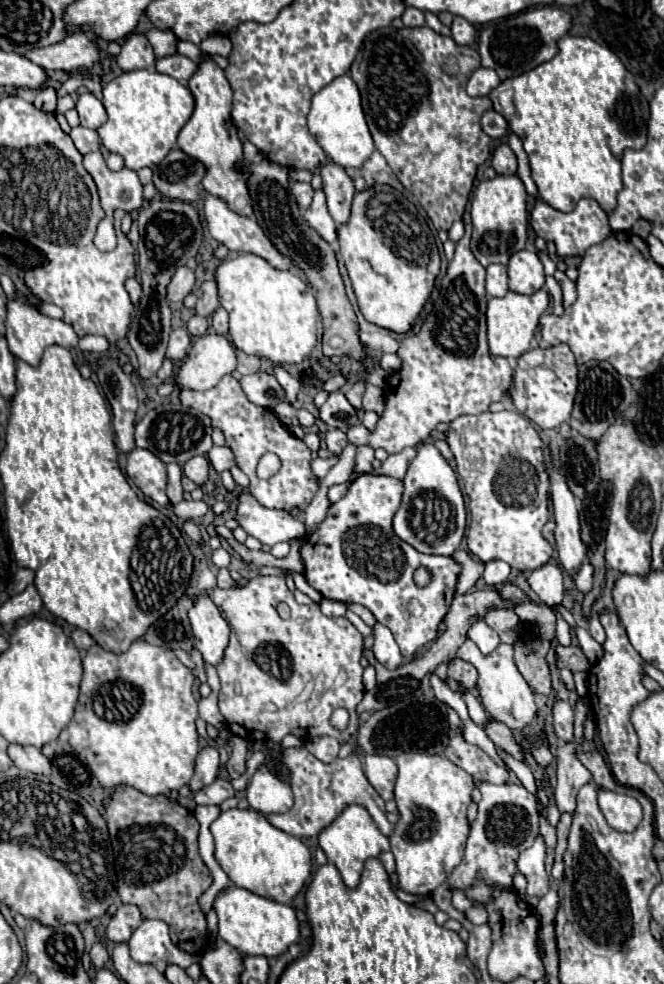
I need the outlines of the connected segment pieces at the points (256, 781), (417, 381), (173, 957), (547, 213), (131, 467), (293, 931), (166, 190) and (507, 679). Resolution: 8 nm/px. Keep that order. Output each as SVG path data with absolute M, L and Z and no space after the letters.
M262 764L252 776L246 788L246 798L250 802L250 808L264 816L284 814L294 804L290 784L284 778L278 778L274 772L270 772L266 764Z
M472 224L465 225L462 240L456 244L456 254L448 266L448 272L442 280L440 298L434 302L432 312L428 314L422 330L400 344L398 356L402 358L402 368L388 378L384 388L386 394L386 410L378 420L374 432L368 432L362 424L358 428L348 430L348 442L354 446L370 444L372 448L384 448L388 454L398 454L408 446L418 446L426 442L432 430L440 422L452 422L462 414L480 414L486 412L492 402L500 402L506 398L506 388L512 380L512 366L496 366L494 356L488 352L486 342L486 288L484 288L484 266L474 258L470 250Z
M144 920L130 938L130 954L140 964L178 964L188 968L198 958L194 954L182 952L176 948L168 936L166 922L162 920Z
M582 198L572 212L560 212L548 206L546 202L538 200L532 208L532 228L534 232L544 238L546 242L554 242L558 248L558 256L582 256L590 246L600 244L612 234L612 228L608 224L608 214L600 208L600 204L592 198Z
M136 448L128 454L128 466L126 466L128 478L144 492L146 498L160 504L162 508L170 504L166 496L166 464L158 460L152 452L146 452L142 448Z
M230 886L224 894L220 894L214 902L214 908L218 912L218 936L238 948L246 956L266 956L276 958L284 954L292 944L300 942L300 928L294 908L256 896L244 888Z
M174 148L154 170L154 186L160 194L174 198L174 200L184 200L184 202L194 202L200 198L198 186L204 176L202 164L198 160L186 156L182 150Z
M466 640L458 650L458 658L476 666L476 670L478 670L478 692L480 692L484 708L488 710L488 714L494 720L506 724L512 730L524 730L534 722L534 718L538 716L534 692L530 690L530 686L526 684L526 680L522 678L522 674L516 668L514 648L510 644L500 644L492 654L482 654L474 642Z

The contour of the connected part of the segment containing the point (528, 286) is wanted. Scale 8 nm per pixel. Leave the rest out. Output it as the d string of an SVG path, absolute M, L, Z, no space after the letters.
M520 250L508 262L510 290L518 294L534 294L544 286L544 266L534 250Z

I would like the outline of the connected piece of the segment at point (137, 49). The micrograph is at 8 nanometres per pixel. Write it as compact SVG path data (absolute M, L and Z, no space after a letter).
M132 34L122 42L122 52L116 56L116 64L124 72L154 66L154 52L150 52L150 44L146 44L144 34Z

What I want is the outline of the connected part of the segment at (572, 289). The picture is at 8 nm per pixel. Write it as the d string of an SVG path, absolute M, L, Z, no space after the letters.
M556 270L554 278L558 280L558 284L560 284L562 292L564 292L564 308L572 306L576 302L576 284L564 272L560 272L560 270Z

